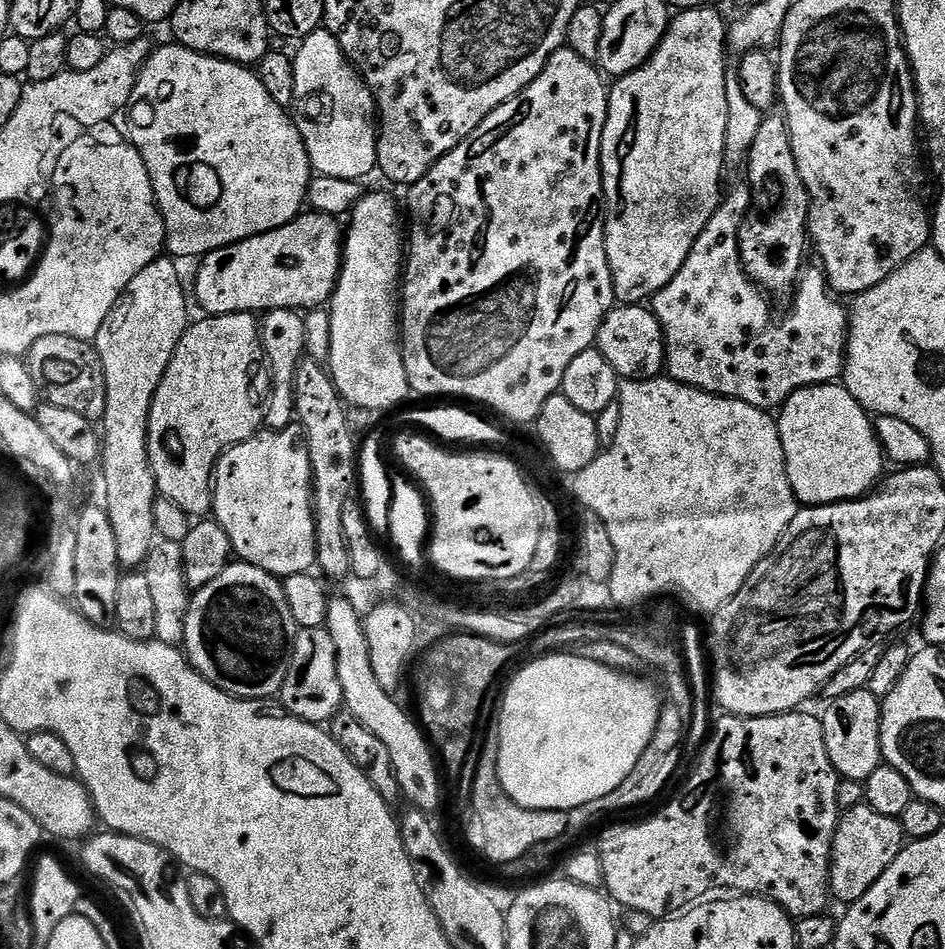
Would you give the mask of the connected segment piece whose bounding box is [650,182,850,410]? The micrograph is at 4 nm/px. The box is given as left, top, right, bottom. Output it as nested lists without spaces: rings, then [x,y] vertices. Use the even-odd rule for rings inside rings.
[[[747,183],[736,184],[729,192],[727,189],[726,195],[720,201],[718,210],[710,218],[710,222],[706,222],[706,230],[702,230],[702,234],[698,234],[698,238],[694,242],[694,246],[690,250],[682,270],[678,270],[678,274],[674,274],[674,278],[670,283],[661,292],[652,297],[650,307],[664,331],[664,362],[667,375],[671,379],[691,388],[701,388],[704,392],[712,392],[715,396],[729,396],[732,400],[741,400],[755,408],[776,410],[788,401],[790,394],[794,394],[806,386],[831,384],[843,377],[844,357],[848,351],[848,318],[850,312],[845,305],[844,308],[840,305],[843,303],[837,299],[832,289],[829,288],[827,275],[819,267],[816,267],[817,269],[809,267],[800,277],[799,285],[794,293],[794,299],[790,304],[792,309],[789,310],[788,317],[780,325],[772,324],[771,306],[773,307],[773,305],[770,303],[769,297],[761,292],[757,284],[752,283],[752,279],[746,274],[743,262],[740,261],[740,223],[744,221],[744,216],[747,214],[749,207],[750,188]]]

